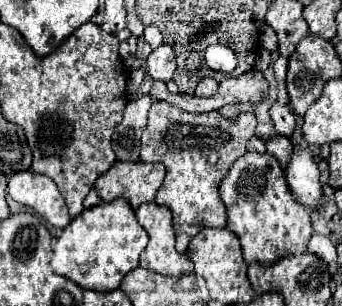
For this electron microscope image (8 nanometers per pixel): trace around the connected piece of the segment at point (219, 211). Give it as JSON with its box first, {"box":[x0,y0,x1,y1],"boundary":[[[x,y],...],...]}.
{"box":[140,101,254,253],"boundary":[[[154,101],[142,135],[140,161],[162,163],[166,167],[166,179],[154,201],[172,211],[178,253],[186,253],[190,239],[198,235],[200,229],[220,229],[226,225],[226,207],[218,195],[218,187],[232,163],[246,153],[246,145],[250,137],[254,137],[254,129],[254,113],[242,113],[236,123],[232,123],[218,111],[192,115],[166,101]]]}

